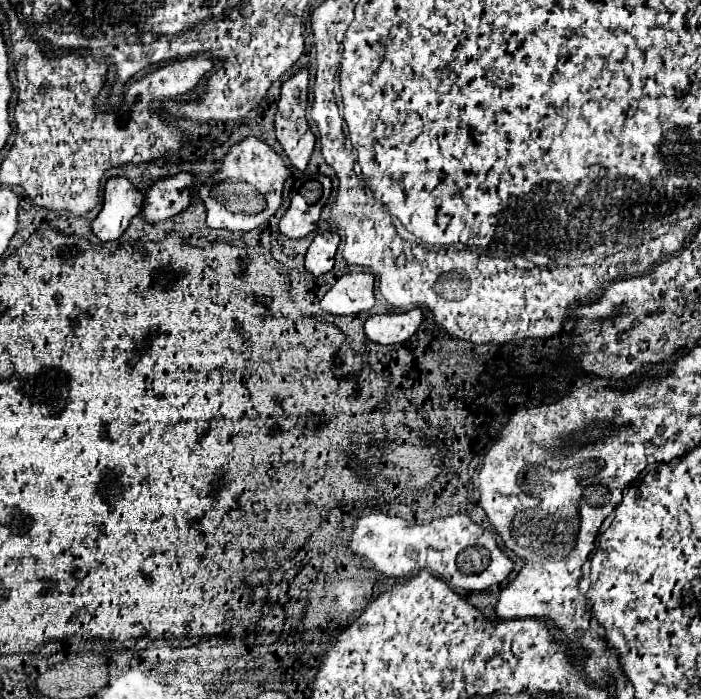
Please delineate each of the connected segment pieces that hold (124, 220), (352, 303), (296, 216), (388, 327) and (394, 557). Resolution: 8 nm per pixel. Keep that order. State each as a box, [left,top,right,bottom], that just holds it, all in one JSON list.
[[90,176,142,242],[320,272,374,314],[278,178,330,238],[364,308,422,344],[348,514,512,590]]

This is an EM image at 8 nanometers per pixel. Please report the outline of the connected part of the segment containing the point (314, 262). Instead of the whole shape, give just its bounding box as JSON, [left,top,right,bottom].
[306,232,340,276]

